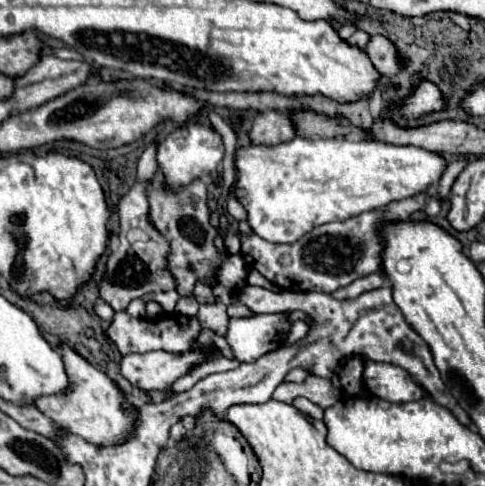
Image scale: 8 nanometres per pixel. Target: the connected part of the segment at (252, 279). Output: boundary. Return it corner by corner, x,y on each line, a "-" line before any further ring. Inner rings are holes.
251,270
247,282
249,282
251,286
261,286
261,288
267,288
267,290
271,290
271,292
279,292
279,288
277,288
275,284
271,284
267,278
259,276
259,272
255,272
255,270

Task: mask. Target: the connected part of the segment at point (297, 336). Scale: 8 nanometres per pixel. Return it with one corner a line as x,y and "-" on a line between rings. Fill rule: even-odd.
297,320
297,322
293,322
293,326
291,326
291,336
289,336
283,344
293,344
293,342
301,340
307,332
309,332
307,322
305,322
305,320

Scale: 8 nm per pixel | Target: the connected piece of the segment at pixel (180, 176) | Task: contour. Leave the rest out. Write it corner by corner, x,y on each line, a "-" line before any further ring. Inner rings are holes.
187,122
175,132
171,132
157,150
157,162
159,168
165,174
165,180
173,188
181,188
183,184
189,184
193,178
209,176
217,170
217,164
221,162
225,154
223,138
215,130
201,130
199,122

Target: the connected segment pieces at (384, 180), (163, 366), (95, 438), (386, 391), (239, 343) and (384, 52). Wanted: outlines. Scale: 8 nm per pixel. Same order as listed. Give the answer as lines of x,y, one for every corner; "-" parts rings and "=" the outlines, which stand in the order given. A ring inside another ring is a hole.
295,136
293,140
275,146
239,146
235,150
235,168
237,180
233,184
233,194
243,204
251,230
267,242
291,244
303,234
311,232
311,228
315,226
335,220
347,220
365,210
375,210
393,200
415,196
427,190
429,186
439,182
441,172
445,168
445,160
439,154
427,152
417,146
393,146
377,140
349,142
345,136
335,136
331,140
=
219,350
211,352
211,356
203,356
203,352
191,352
191,356
175,356
169,352
127,354
121,358
119,372
131,382
131,386
141,388
145,392
165,390
177,378
187,374
193,366
219,356
=
59,344
59,346
55,346
55,350
59,350
59,354
63,358
65,372
69,376
69,386
61,394
35,398
35,406
47,418
51,418
55,424
71,430
73,434
85,438
91,444
107,446
107,444
123,442
125,432
131,428
131,414
123,412
123,408
131,400
125,398
123,392
119,388
115,388
115,384
101,370
97,370
93,364
89,364
85,358
81,358
67,344
=
367,362
363,378
369,392
381,400
399,404
423,398
423,388
409,376
407,370
395,364
=
255,314
251,318
233,318
227,332
227,342
239,362
255,362
263,354
277,348
285,336
277,330
287,332
289,322
285,314
=
373,36
369,40
369,44
365,46
365,52
369,54
373,66
377,68
377,72
385,78
389,74
397,74
401,70
399,58
397,58
397,50
393,46
393,42
389,42
383,36

